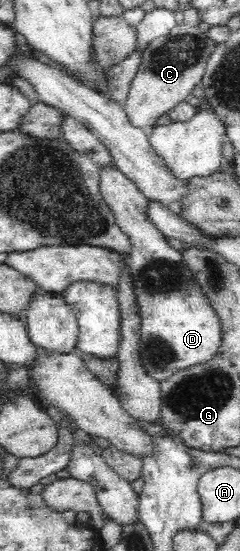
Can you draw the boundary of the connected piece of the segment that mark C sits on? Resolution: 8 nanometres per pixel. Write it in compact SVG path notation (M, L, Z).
M179 22L169 34L149 40L149 44L141 50L141 60L137 66L137 72L131 81L131 86L123 104L123 109L127 113L129 123L133 128L142 132L150 132L157 127L157 120L172 111L180 102L183 102L191 90L201 82L209 56L215 48L215 43L211 41L207 33L203 33L198 26L185 25Z

